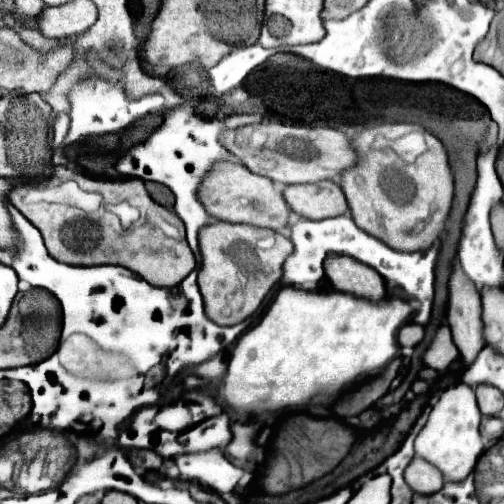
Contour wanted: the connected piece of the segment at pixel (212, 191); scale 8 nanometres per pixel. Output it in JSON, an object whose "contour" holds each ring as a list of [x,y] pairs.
{"contour":[[[216,162],[216,166],[212,168],[212,174],[208,174],[208,178],[204,178],[204,186],[200,186],[200,200],[204,200],[206,210],[218,220],[252,224],[252,226],[270,228],[276,232],[278,230],[284,232],[288,228],[288,218],[292,214],[292,210],[284,202],[282,190],[278,196],[278,188],[270,178],[252,174],[240,162]]]}

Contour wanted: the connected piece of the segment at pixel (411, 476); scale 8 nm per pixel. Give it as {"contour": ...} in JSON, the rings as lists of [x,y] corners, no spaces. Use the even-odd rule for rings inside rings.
{"contour":[[[420,458],[412,460],[412,466],[408,466],[404,476],[408,486],[422,496],[432,496],[444,486],[442,474],[434,466],[428,466],[428,462],[420,462]]]}

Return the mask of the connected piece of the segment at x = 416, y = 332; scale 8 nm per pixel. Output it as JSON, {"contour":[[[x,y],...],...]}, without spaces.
{"contour":[[[408,322],[400,328],[400,334],[398,334],[398,342],[400,346],[416,346],[420,340],[424,338],[424,326],[420,324],[414,324],[414,322]]]}

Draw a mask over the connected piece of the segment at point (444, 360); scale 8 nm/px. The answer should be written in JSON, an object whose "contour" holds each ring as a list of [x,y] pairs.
{"contour":[[[442,324],[438,328],[430,348],[424,354],[424,364],[438,372],[444,372],[450,368],[450,364],[454,364],[458,360],[460,360],[460,352],[452,340],[450,328],[448,328],[448,324]]]}

